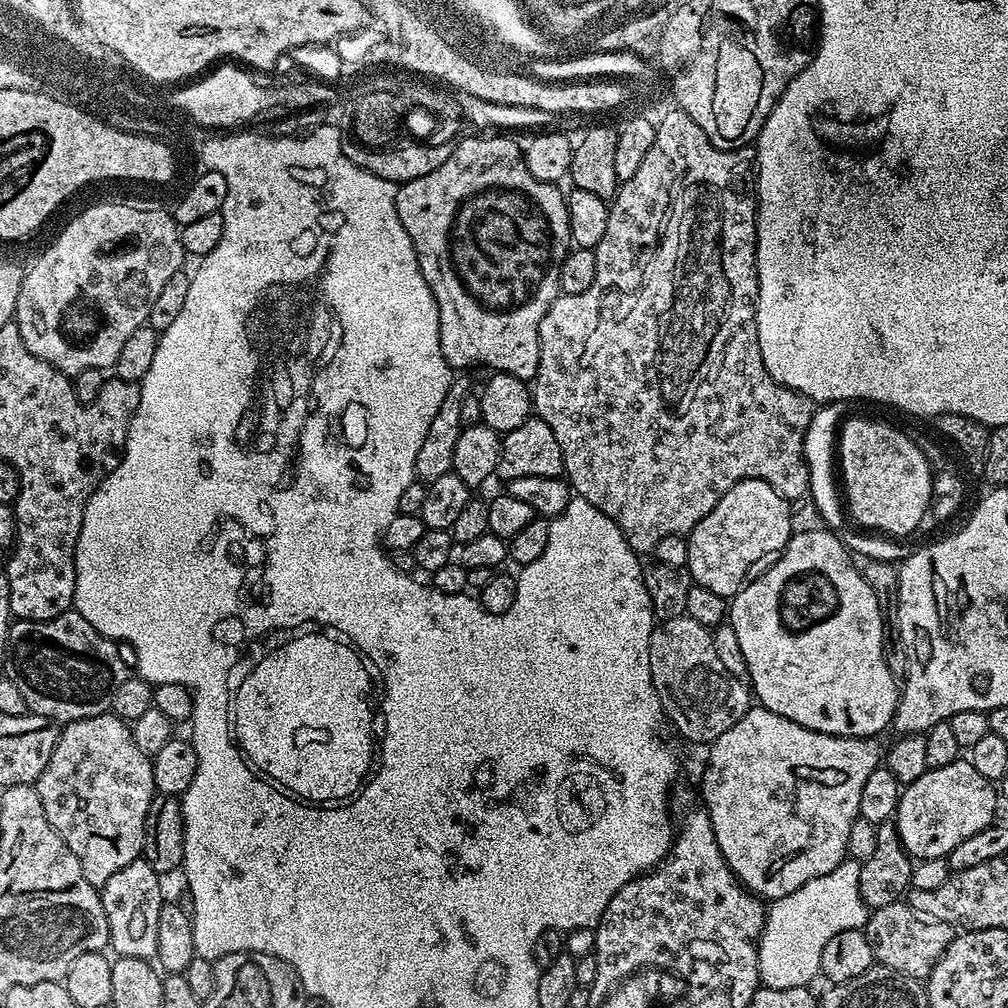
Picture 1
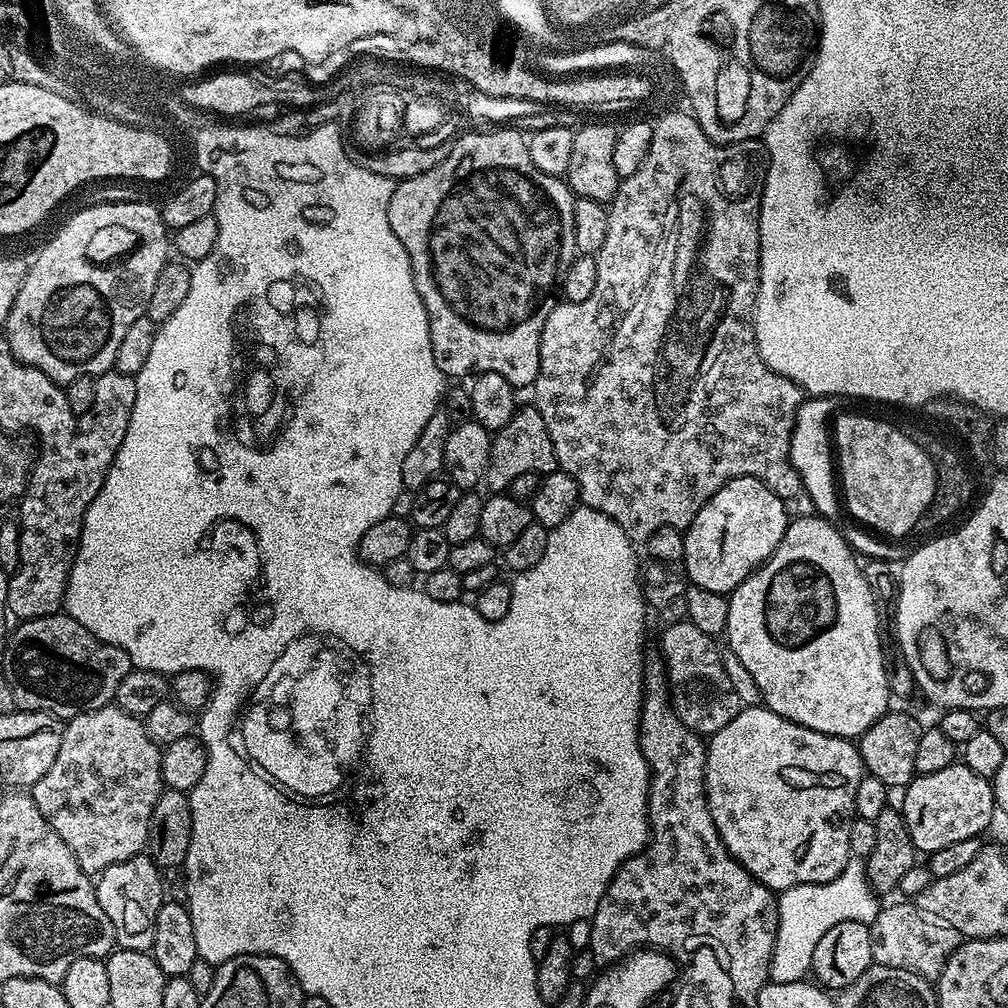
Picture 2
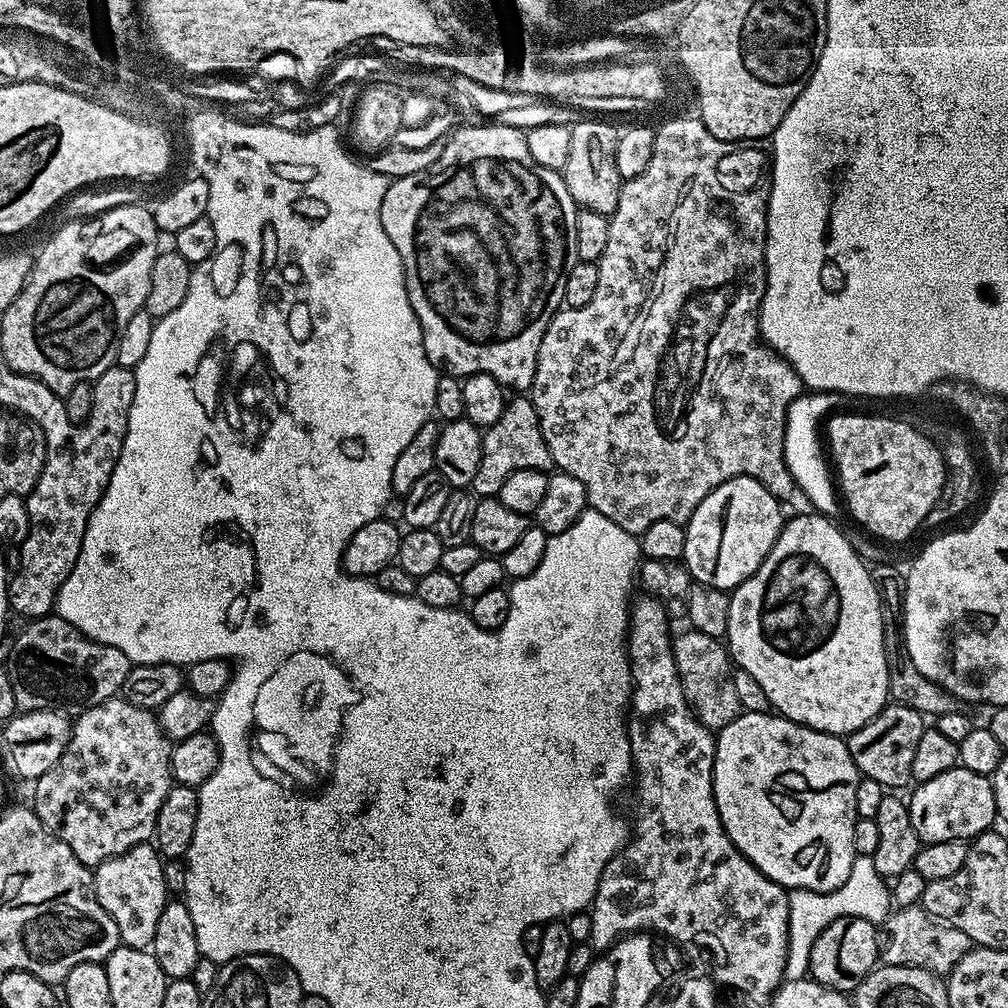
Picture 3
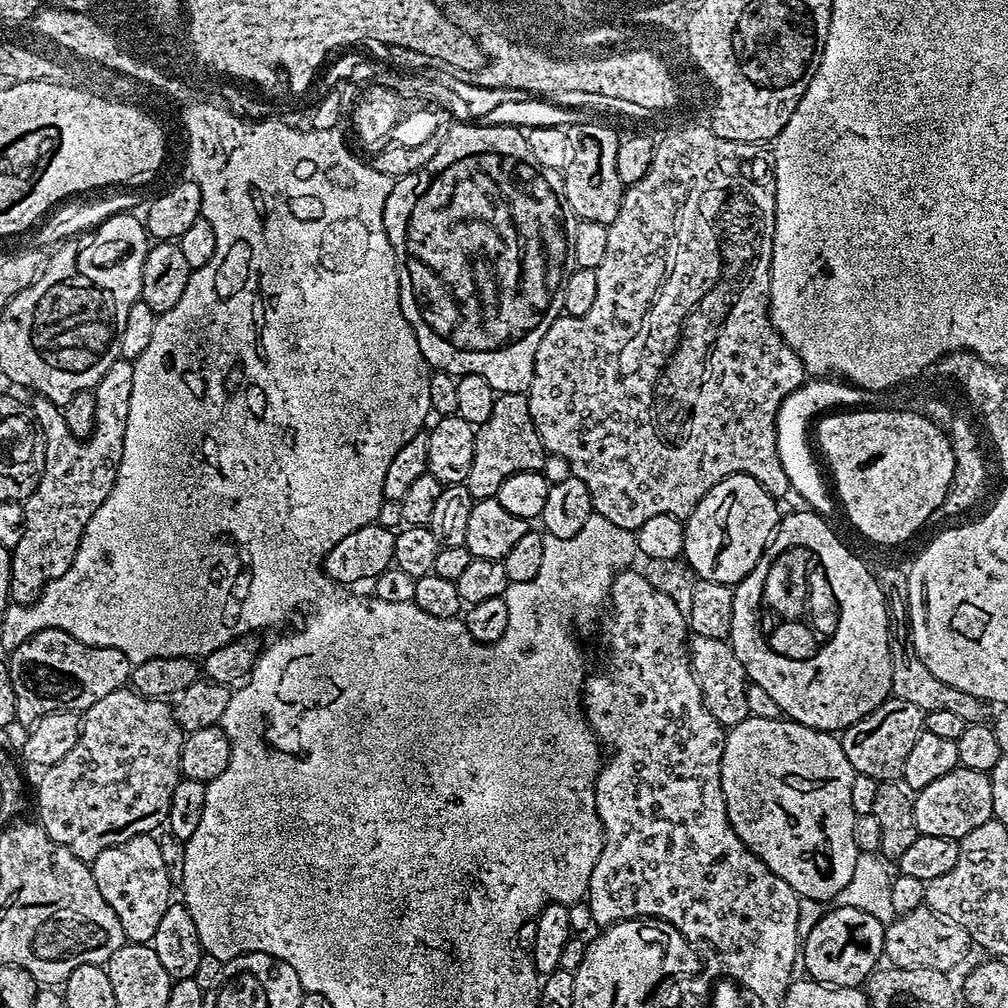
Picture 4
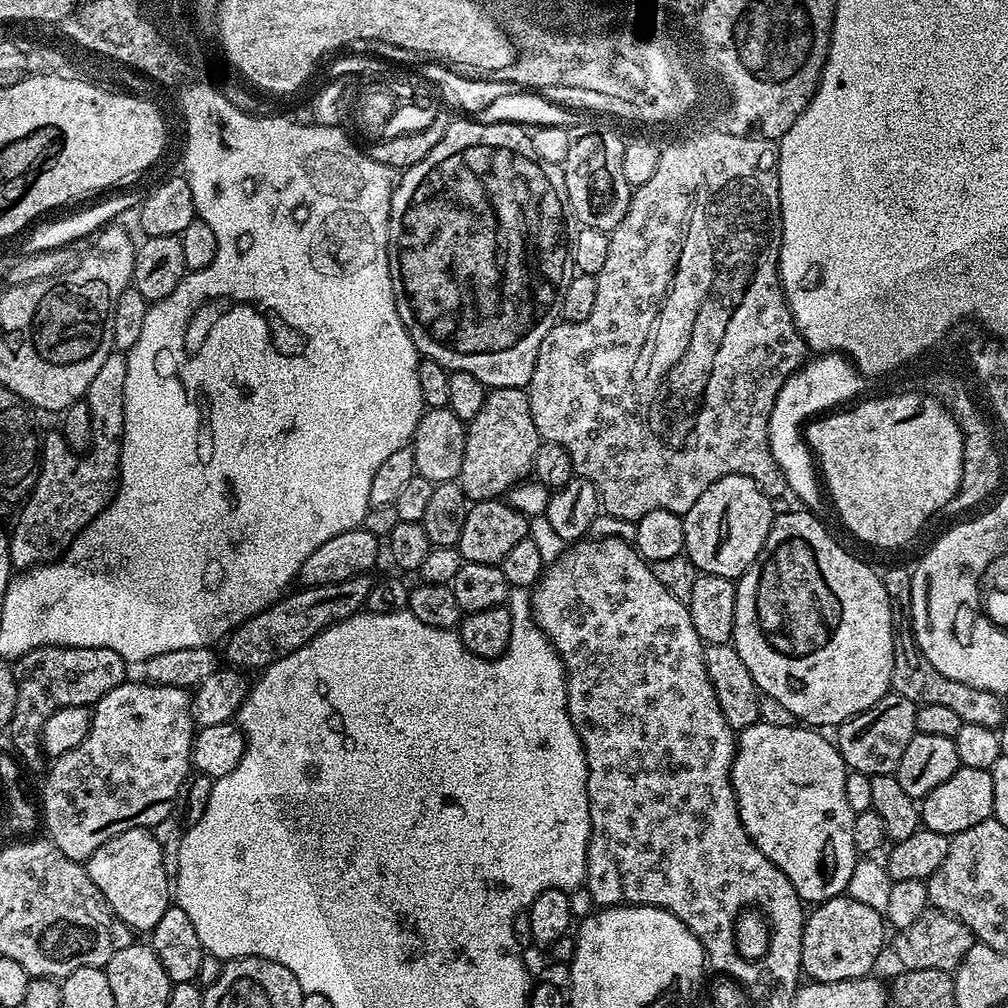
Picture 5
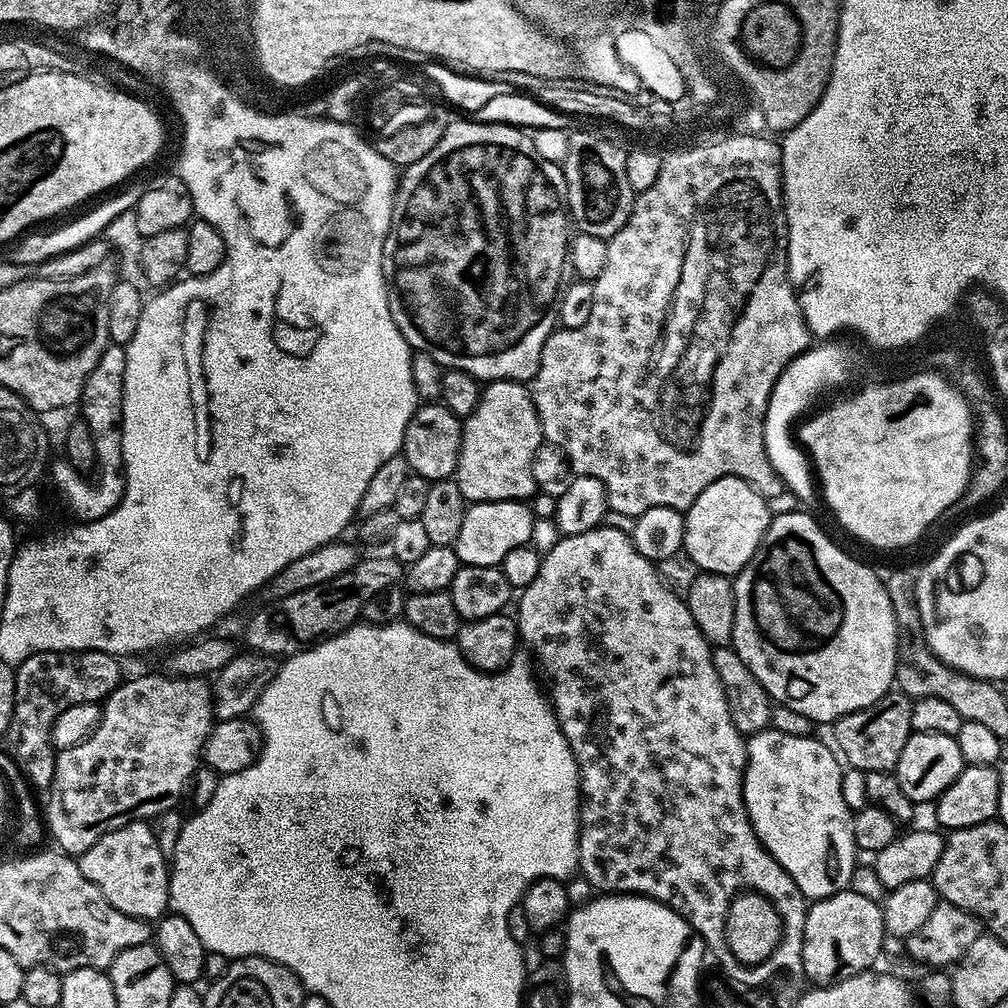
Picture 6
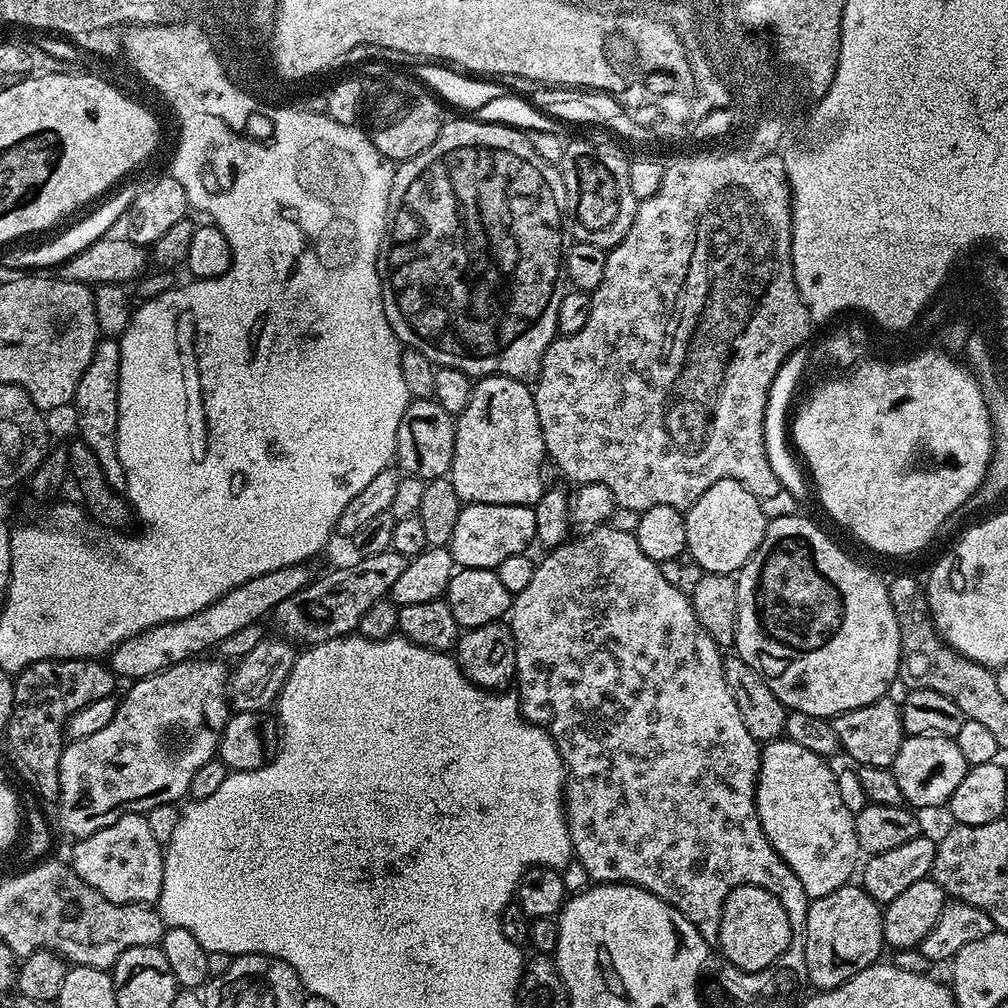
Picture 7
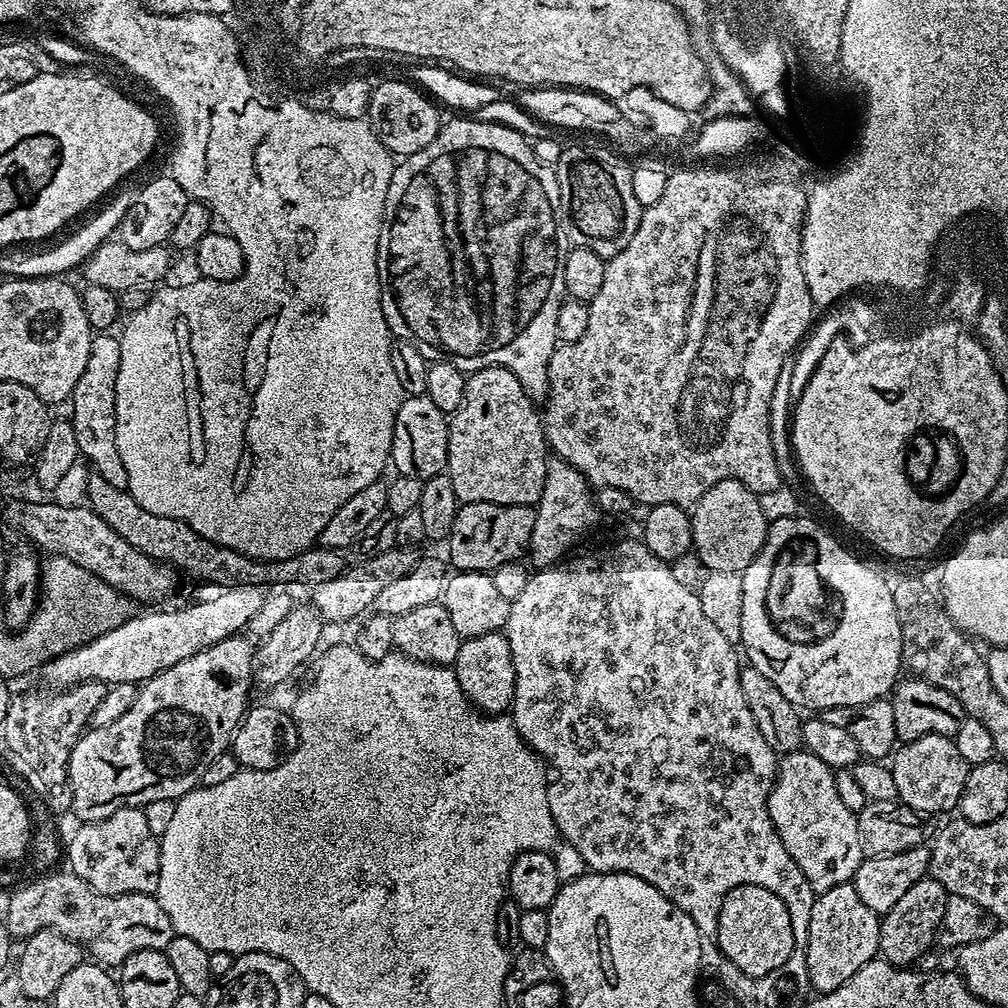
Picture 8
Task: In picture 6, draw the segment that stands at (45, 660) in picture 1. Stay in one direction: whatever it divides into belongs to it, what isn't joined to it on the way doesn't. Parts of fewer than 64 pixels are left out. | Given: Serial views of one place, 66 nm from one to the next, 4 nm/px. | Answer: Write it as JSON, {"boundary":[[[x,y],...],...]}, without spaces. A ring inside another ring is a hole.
{"boundary":[[[39,652],[17,671],[14,714],[6,733],[7,751],[33,789],[51,789],[57,754],[52,747],[52,727],[58,714],[82,702],[94,704],[107,700],[122,682],[120,664],[117,657],[105,652]]]}

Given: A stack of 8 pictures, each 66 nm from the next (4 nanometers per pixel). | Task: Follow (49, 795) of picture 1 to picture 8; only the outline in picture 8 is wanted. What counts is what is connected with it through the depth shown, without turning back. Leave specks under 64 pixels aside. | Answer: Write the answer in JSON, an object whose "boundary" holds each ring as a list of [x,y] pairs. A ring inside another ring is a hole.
{"boundary":[[[237,634],[226,638],[222,642],[218,642],[214,646],[210,646],[206,650],[198,650],[198,654],[178,662],[178,666],[170,666],[166,670],[159,672],[154,678],[143,681],[139,685],[134,698],[134,706],[130,706],[130,710],[126,710],[126,714],[122,714],[122,718],[118,718],[115,722],[110,722],[110,726],[102,726],[101,728],[92,728],[85,731],[80,741],[74,746],[74,750],[68,759],[68,792],[72,796],[71,815],[76,815],[77,821],[91,822],[93,820],[101,820],[102,818],[110,818],[110,814],[114,814],[114,810],[144,808],[149,806],[148,804],[158,803],[159,800],[175,802],[181,796],[187,794],[187,792],[191,792],[193,788],[200,784],[200,772],[206,766],[206,762],[211,762],[213,758],[218,758],[218,754],[229,751],[232,733],[236,731],[236,727],[244,719],[244,713],[250,707],[248,695],[251,694],[252,688],[254,689],[255,671],[256,648],[253,641]]]}

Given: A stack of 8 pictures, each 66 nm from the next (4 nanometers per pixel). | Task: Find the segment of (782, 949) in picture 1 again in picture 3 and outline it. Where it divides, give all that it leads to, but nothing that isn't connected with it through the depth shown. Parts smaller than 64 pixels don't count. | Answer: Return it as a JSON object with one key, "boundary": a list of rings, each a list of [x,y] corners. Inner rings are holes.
{"boundary":[[[858,855],[852,863],[850,878],[846,878],[846,882],[842,882],[842,886],[838,886],[838,890],[811,892],[805,888],[797,888],[789,891],[788,905],[790,906],[790,922],[788,923],[788,953],[786,954],[784,974],[789,980],[802,980],[809,975],[810,950],[814,946],[818,934],[822,934],[822,930],[826,930],[826,926],[830,926],[830,922],[834,922],[838,918],[853,916],[854,918],[866,918],[866,922],[879,926],[883,924],[884,919],[894,908],[889,885],[884,877],[878,874],[878,870],[874,870],[872,857]]]}

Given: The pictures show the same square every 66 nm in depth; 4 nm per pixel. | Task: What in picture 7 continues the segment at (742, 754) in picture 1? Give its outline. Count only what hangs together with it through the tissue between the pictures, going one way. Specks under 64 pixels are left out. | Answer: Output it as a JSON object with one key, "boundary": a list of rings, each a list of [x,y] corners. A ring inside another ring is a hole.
{"boundary":[[[787,738],[769,740],[760,753],[760,776],[756,780],[756,813],[762,830],[773,850],[798,874],[810,898],[838,890],[853,879],[852,871],[858,868],[854,813],[846,810],[842,798],[838,798],[836,772],[828,764],[831,763],[825,757],[806,750],[806,746],[798,746],[798,742]]]}

